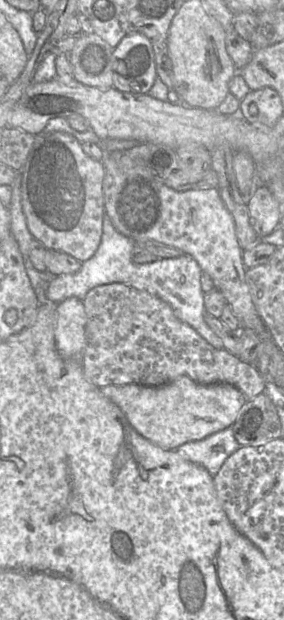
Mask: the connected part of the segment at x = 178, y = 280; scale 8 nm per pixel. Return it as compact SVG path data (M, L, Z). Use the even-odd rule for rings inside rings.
M105 213L101 242L95 254L82 262L77 272L52 277L45 290L46 299L53 304L58 304L69 297L82 300L88 291L97 286L123 283L165 301L182 322L191 326L210 345L216 349L224 348L222 340L204 320L204 293L201 290L203 272L198 263L184 254L174 258L160 258L156 261L136 264L133 262L135 247L135 242L117 231Z

